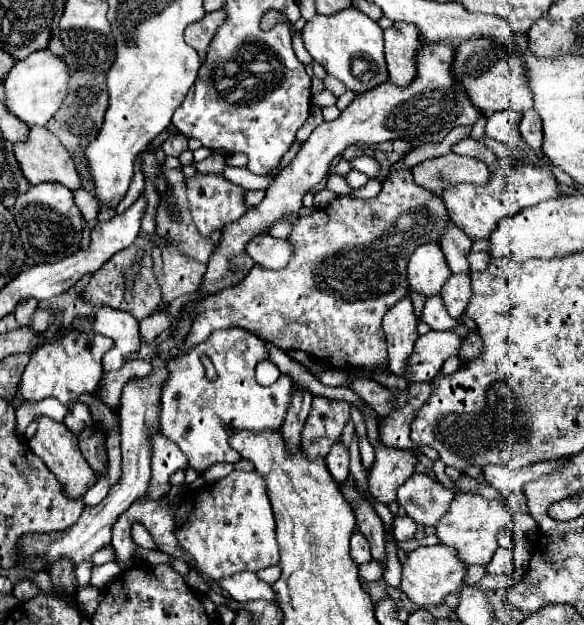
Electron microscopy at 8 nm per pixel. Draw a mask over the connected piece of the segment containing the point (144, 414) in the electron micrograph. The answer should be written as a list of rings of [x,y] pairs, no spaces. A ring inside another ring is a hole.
[[[156,359],[152,361],[154,371],[148,377],[132,377],[128,385],[122,389],[122,403],[120,403],[120,433],[122,433],[122,479],[114,485],[108,497],[96,505],[86,507],[80,515],[78,523],[68,529],[54,531],[54,533],[34,533],[20,541],[22,555],[28,557],[46,557],[54,563],[58,557],[68,555],[74,563],[90,559],[98,549],[106,547],[112,539],[112,525],[120,513],[124,513],[148,487],[150,481],[150,445],[148,437],[158,429],[158,413],[160,413],[160,387],[166,379],[166,361]]]

